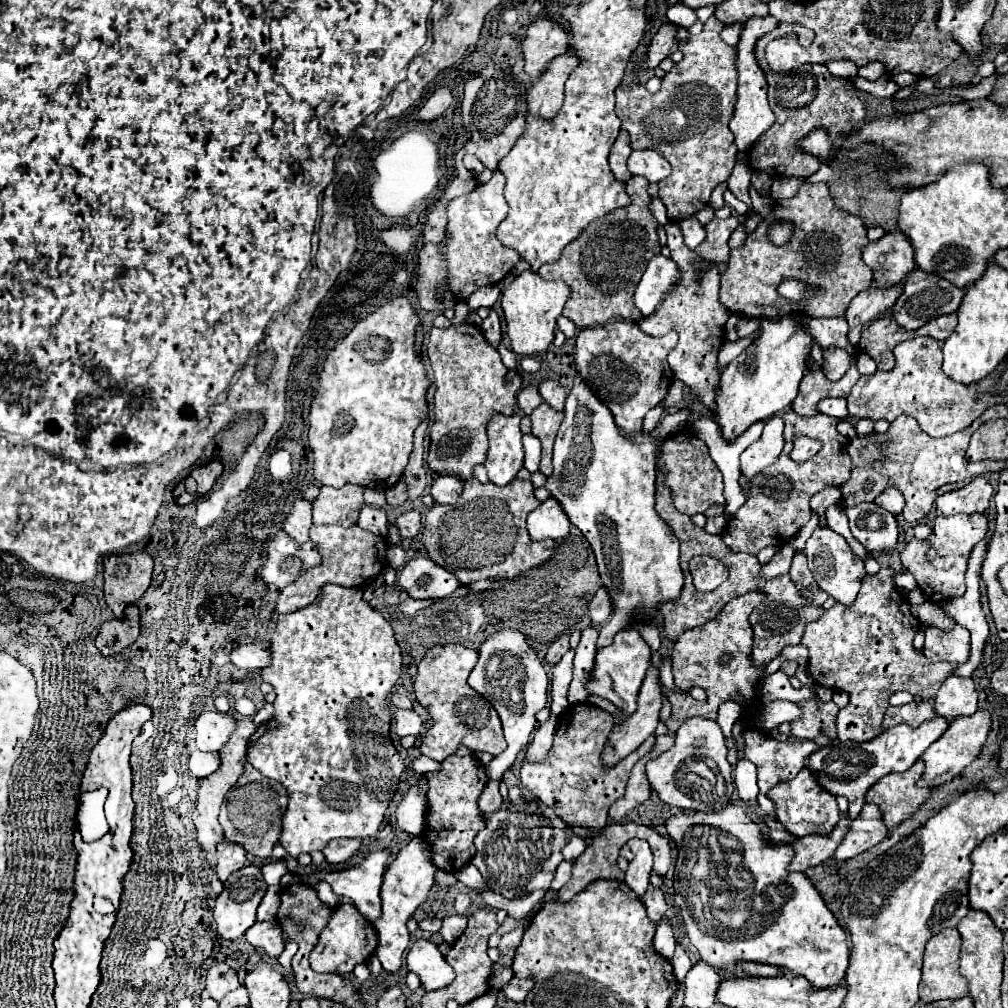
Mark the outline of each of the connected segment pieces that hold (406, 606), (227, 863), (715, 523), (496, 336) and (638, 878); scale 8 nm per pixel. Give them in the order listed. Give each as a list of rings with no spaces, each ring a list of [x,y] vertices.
[[[406,598],[402,604],[400,604],[400,610],[404,612],[404,614],[408,614],[408,616],[414,616],[418,610],[422,610],[422,608],[428,608],[428,606],[432,606],[434,602],[438,602],[438,600],[434,599],[418,599],[414,600],[414,598]]]
[[[220,842],[216,846],[216,874],[222,882],[226,882],[226,878],[244,868],[248,864],[248,858],[246,858],[246,850],[240,846],[240,844],[232,844],[232,842]]]
[[[722,514],[722,516],[712,516],[712,518],[708,518],[704,530],[706,530],[708,534],[720,534],[720,532],[724,530],[724,526],[726,526],[726,516]]]
[[[490,308],[488,318],[482,322],[482,334],[486,336],[488,344],[492,344],[494,348],[498,348],[502,334],[500,334],[500,320],[498,320],[498,314],[496,314],[494,308]]]
[[[632,838],[628,842],[630,850],[636,854],[636,858],[630,862],[628,870],[626,870],[626,884],[642,898],[642,894],[646,892],[648,884],[650,884],[650,870],[652,870],[652,852],[646,840],[640,838]]]

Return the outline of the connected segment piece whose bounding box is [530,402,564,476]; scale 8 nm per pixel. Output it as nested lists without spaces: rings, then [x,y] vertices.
[[[542,402],[532,414],[532,434],[540,438],[542,442],[542,460],[540,460],[540,472],[544,476],[552,474],[552,444],[556,438],[556,432],[564,420],[564,414],[558,410],[552,410],[546,402]]]

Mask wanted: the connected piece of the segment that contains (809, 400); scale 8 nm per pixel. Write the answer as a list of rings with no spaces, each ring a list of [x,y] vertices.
[[[856,356],[852,358],[852,364],[850,364],[848,372],[846,372],[838,382],[828,382],[820,370],[808,372],[808,374],[802,378],[802,382],[800,382],[800,392],[798,392],[798,396],[794,398],[794,402],[792,402],[792,410],[794,410],[796,414],[800,414],[800,416],[818,414],[818,412],[816,412],[818,400],[830,398],[830,396],[846,398],[858,378],[860,378],[860,374],[858,374],[858,370],[856,370]]]

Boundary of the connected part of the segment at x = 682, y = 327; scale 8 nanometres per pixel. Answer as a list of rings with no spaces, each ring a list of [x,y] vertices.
[[[668,222],[666,226],[666,236],[668,236],[668,248],[672,254],[672,260],[680,268],[680,278],[678,282],[668,290],[666,298],[662,304],[656,308],[656,312],[644,320],[638,322],[640,330],[644,330],[650,336],[664,336],[668,332],[678,332],[680,340],[672,354],[668,354],[668,364],[674,372],[674,378],[684,382],[696,396],[698,400],[712,410],[714,404],[714,388],[716,388],[716,378],[718,378],[718,350],[724,344],[724,332],[726,332],[726,322],[730,318],[730,312],[720,304],[718,300],[718,290],[720,290],[720,272],[712,264],[706,272],[700,272],[702,258],[688,250],[682,242],[682,230],[674,224]]]

